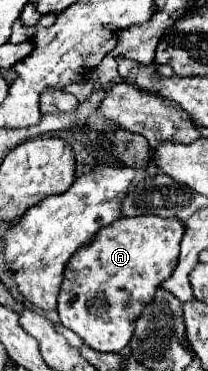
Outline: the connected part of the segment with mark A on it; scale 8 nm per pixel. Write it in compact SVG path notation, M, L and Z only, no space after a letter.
M158 215L122 217L114 225L100 229L96 241L92 241L86 249L80 249L66 265L64 283L58 297L58 313L62 325L80 335L90 349L104 353L120 353L134 335L134 321L144 313L146 305L154 301L162 281L166 281L170 273L174 273L184 233L186 227L180 219L164 219Z

